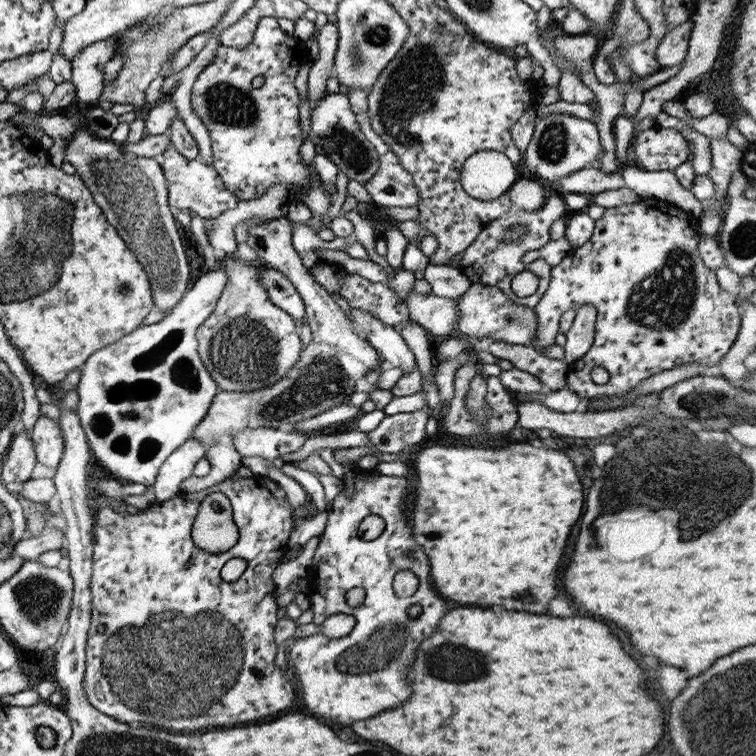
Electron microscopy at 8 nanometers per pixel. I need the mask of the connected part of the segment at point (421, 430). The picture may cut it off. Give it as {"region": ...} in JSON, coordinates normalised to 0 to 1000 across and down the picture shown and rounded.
{"region":[[[560,542],[509,549],[499,565],[484,571],[485,585],[507,601],[525,601],[562,577],[565,554]]]}

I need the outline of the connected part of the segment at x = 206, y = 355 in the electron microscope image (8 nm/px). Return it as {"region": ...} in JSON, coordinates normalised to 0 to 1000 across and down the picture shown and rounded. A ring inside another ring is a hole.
{"region":[[[303,337],[290,352],[300,362],[300,373],[283,409],[258,439],[263,474],[288,516],[329,519],[348,515],[369,505],[369,500],[393,481],[399,463],[394,431],[378,413],[356,399],[340,368],[344,348],[328,349]],[[316,423],[321,426],[319,431],[300,429]]]}

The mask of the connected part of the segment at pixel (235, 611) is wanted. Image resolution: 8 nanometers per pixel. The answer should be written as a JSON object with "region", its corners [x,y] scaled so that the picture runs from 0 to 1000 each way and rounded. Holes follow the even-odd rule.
{"region":[[[333,627],[333,631],[317,632],[312,636],[300,632],[282,643],[255,652],[234,653],[224,661],[202,664],[194,673],[184,675],[179,680],[155,680],[152,675],[142,672],[126,673],[123,680],[122,712],[122,757],[118,779],[119,827],[115,837],[112,857],[111,894],[108,898],[110,918],[116,930],[139,947],[169,959],[210,960],[222,968],[239,971],[266,971],[279,968],[287,963],[306,963],[311,955],[335,955],[366,947],[369,942],[380,942],[388,929],[389,910],[386,894],[380,893],[374,884],[364,881],[364,851],[361,845],[361,828],[366,823],[366,803],[364,799],[365,776],[360,769],[361,754],[372,745],[378,728],[381,728],[381,710],[388,697],[385,688],[385,669],[377,651],[353,630]],[[280,651],[296,653],[307,672],[307,688],[315,702],[313,718],[299,730],[288,733],[274,731],[274,728],[259,725],[251,712],[251,697],[263,673],[266,660]],[[307,738],[317,738],[327,745],[327,751],[317,765],[308,770],[296,770],[290,763],[292,750]]]}

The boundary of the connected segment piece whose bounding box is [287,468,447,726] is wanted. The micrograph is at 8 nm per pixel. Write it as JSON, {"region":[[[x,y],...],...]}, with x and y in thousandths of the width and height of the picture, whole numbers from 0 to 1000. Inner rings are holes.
{"region":[[[470,622],[467,631],[467,649],[462,655],[451,648],[438,665],[435,675],[431,675],[433,687],[427,705],[419,712],[421,720],[411,738],[411,746],[406,749],[405,776],[409,806],[413,811],[413,823],[425,827],[425,823],[438,812],[463,812],[468,817],[470,828],[462,839],[451,844],[433,844],[427,839],[417,839],[410,843],[390,844],[390,849],[382,856],[380,873],[388,882],[389,894],[393,897],[397,910],[396,919],[398,937],[405,944],[417,947],[422,952],[446,955],[454,960],[467,958],[470,952],[491,950],[501,939],[520,937],[522,931],[530,931],[541,913],[533,902],[536,892],[536,876],[544,873],[549,857],[560,844],[565,844],[573,831],[578,828],[581,817],[591,810],[589,794],[583,794],[573,778],[565,770],[567,749],[562,743],[562,733],[554,728],[545,714],[545,702],[538,690],[538,663],[544,660],[544,635],[538,630],[521,631],[499,626],[499,630],[488,638],[480,638]],[[496,681],[504,683],[509,690],[507,702],[495,714],[476,714],[472,712],[471,700],[480,684]],[[530,754],[541,754],[549,759],[553,767],[553,778],[548,790],[526,791],[517,780],[517,766]],[[470,775],[483,782],[483,792],[472,804],[463,804],[456,799],[456,784]],[[554,799],[560,804],[560,812],[552,817],[542,817],[537,810],[541,800]]]}

